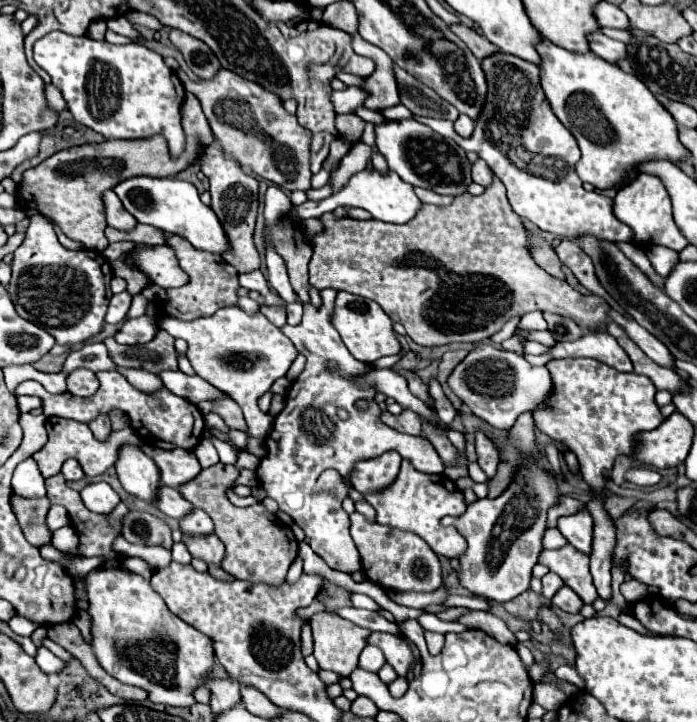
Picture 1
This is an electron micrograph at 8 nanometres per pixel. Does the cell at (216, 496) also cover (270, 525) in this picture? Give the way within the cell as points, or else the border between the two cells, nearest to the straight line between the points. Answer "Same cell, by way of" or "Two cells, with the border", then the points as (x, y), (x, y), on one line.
Same cell, by way of (246, 520)

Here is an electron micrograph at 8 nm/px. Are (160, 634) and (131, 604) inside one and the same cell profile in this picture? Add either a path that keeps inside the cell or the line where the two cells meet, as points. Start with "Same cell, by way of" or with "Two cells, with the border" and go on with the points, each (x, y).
Same cell, by way of (147, 618)

